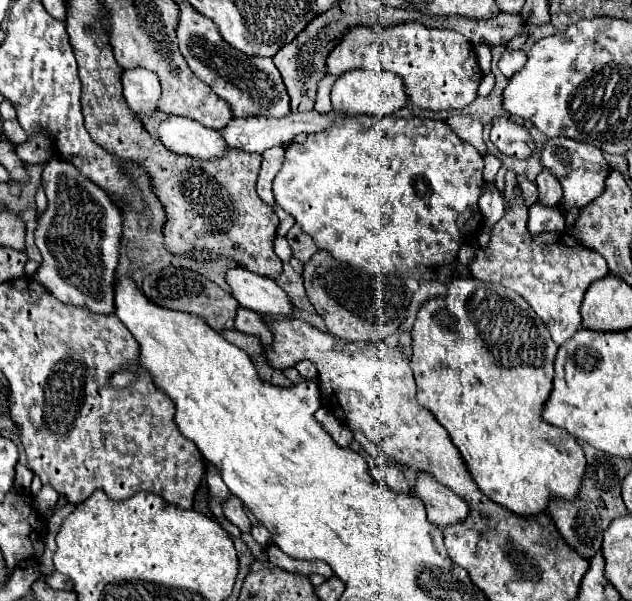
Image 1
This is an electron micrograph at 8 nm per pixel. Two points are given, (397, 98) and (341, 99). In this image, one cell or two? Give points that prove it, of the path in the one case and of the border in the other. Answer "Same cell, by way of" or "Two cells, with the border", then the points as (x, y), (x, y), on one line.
Same cell, by way of (369, 102)

